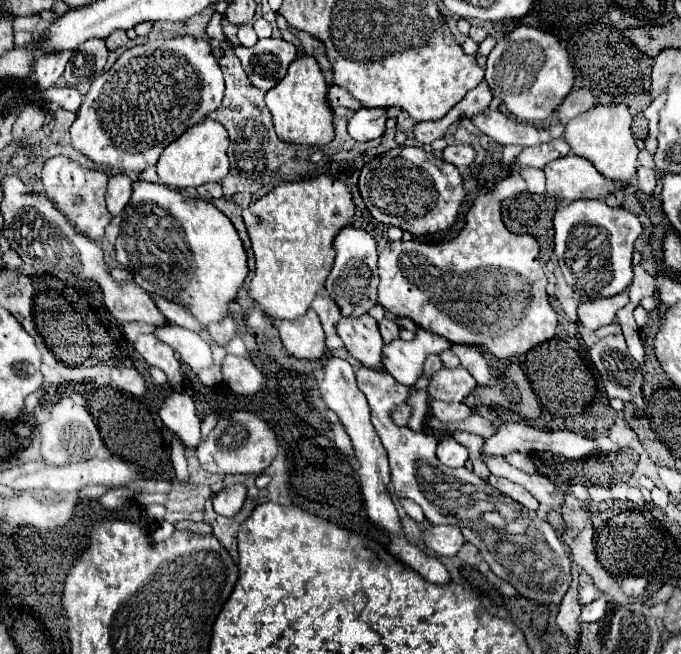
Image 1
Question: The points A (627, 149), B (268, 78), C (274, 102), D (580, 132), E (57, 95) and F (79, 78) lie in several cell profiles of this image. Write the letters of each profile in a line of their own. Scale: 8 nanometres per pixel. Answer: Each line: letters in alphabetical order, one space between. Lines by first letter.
A D
B
C
E
F

